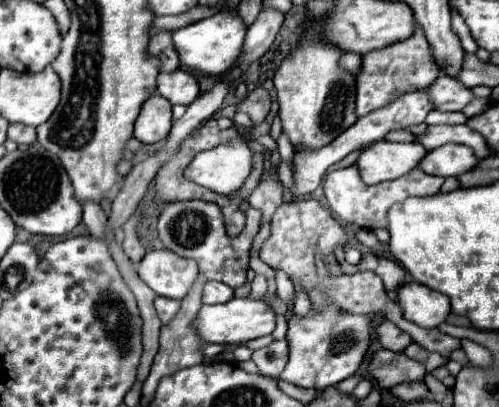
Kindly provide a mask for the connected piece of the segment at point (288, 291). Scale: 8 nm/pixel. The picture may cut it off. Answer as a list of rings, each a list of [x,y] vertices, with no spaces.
[[[276,270],[276,286],[278,286],[278,296],[288,302],[290,298],[294,298],[294,284],[288,278],[288,274],[284,270]]]

